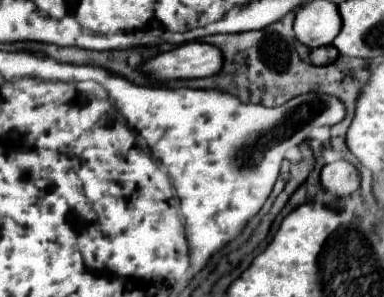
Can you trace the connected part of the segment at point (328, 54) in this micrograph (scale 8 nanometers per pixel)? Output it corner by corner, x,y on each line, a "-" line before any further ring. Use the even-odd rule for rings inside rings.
334,45
318,47
318,49
314,49
314,51
310,53
310,61
312,61
314,65
328,65
328,63
336,61
338,55
340,55
340,53
338,53
338,49
336,49

